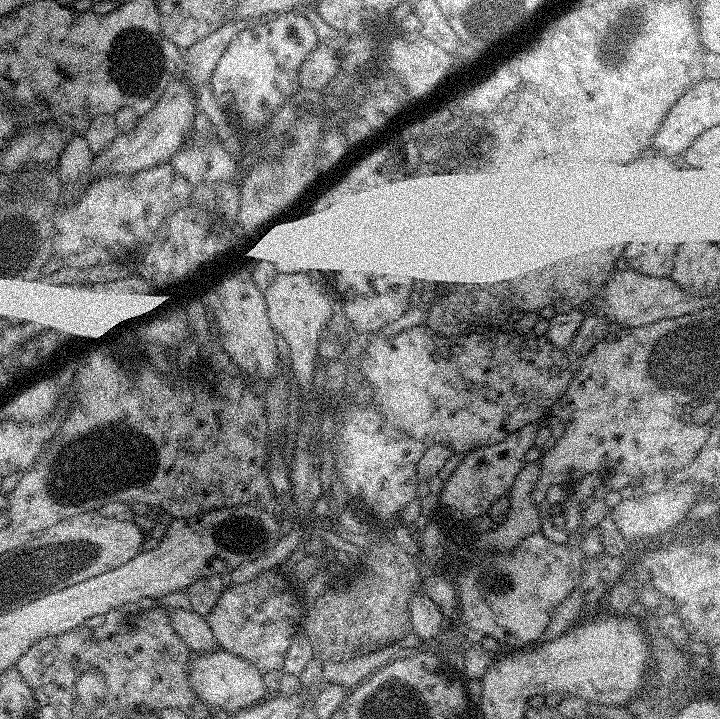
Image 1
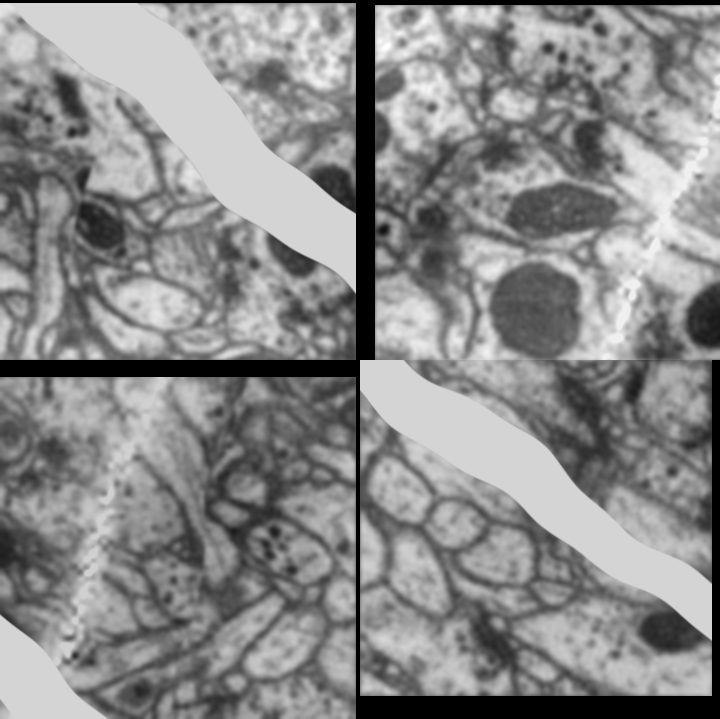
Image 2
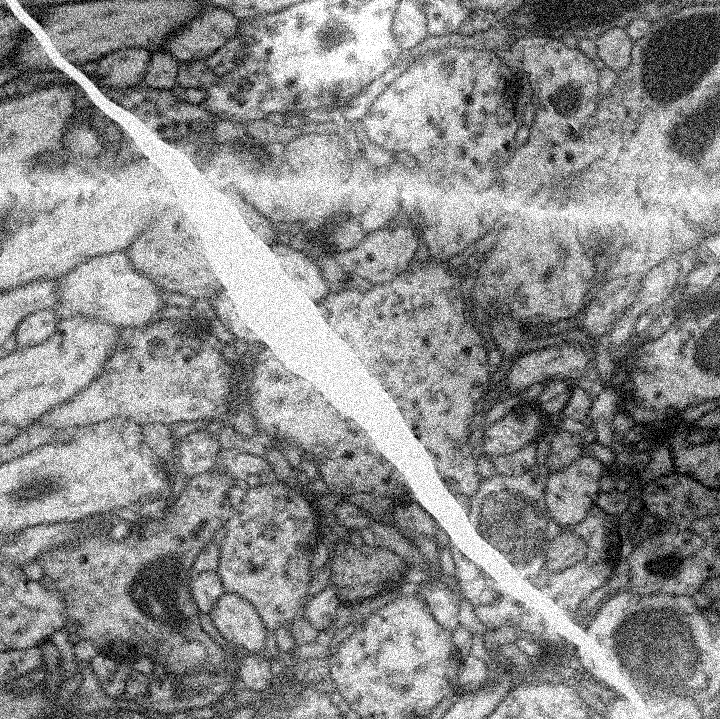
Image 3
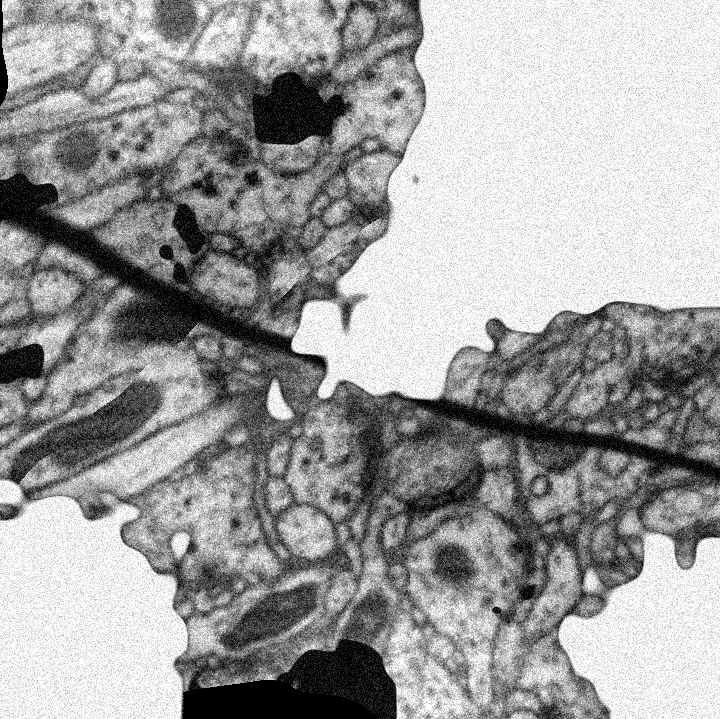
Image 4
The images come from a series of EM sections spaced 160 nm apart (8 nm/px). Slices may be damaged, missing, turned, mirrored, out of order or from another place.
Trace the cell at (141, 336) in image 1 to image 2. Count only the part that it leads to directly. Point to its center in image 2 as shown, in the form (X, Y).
(290, 642)

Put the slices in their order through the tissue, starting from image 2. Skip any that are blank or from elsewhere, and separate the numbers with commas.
2, 1, 4, 3

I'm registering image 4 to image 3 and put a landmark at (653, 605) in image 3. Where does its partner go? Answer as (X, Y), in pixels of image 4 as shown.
(703, 502)

